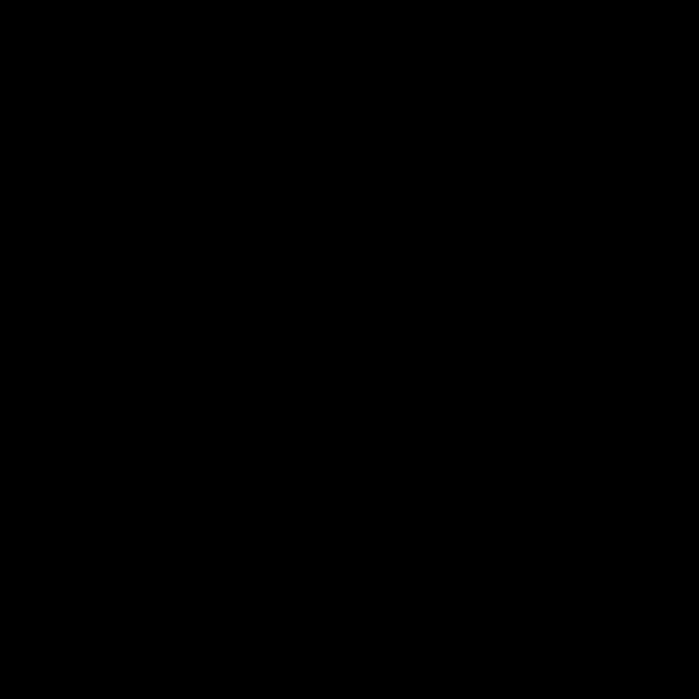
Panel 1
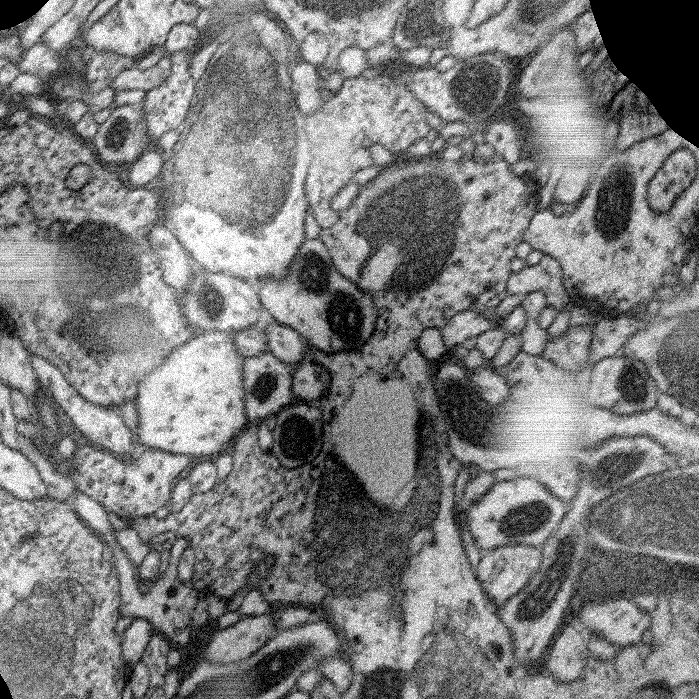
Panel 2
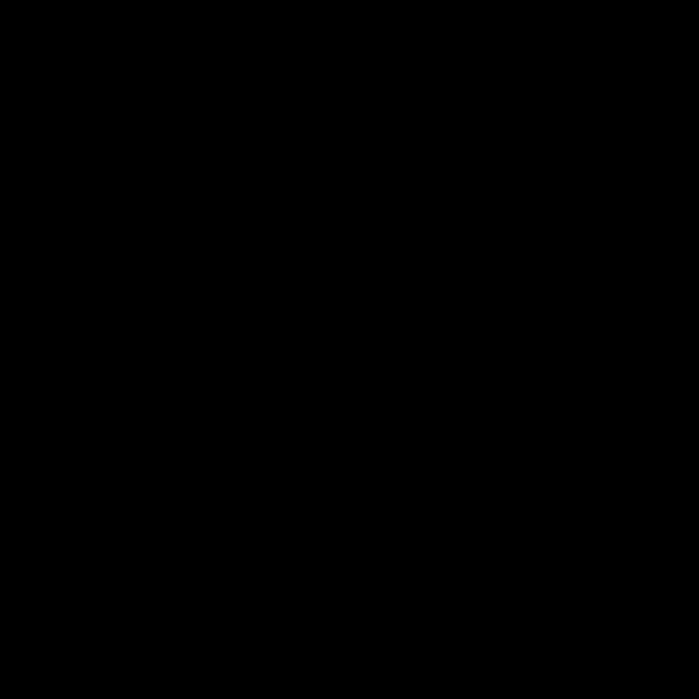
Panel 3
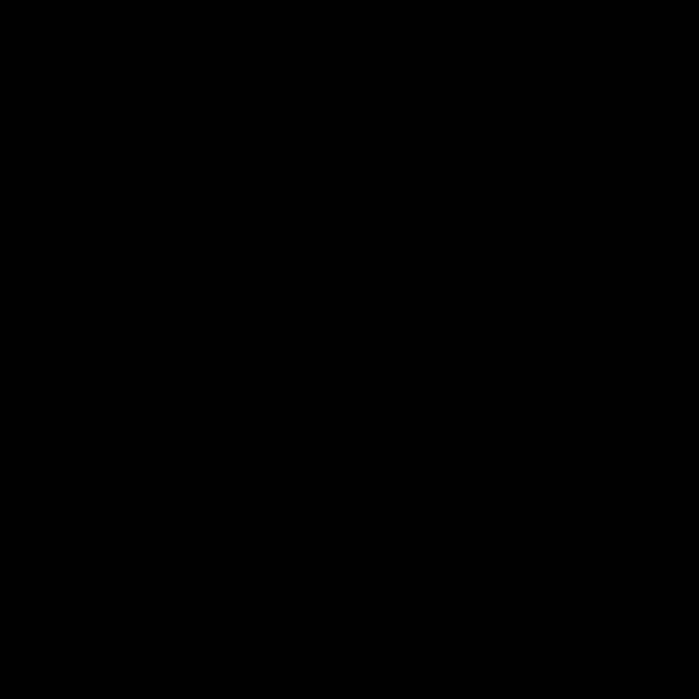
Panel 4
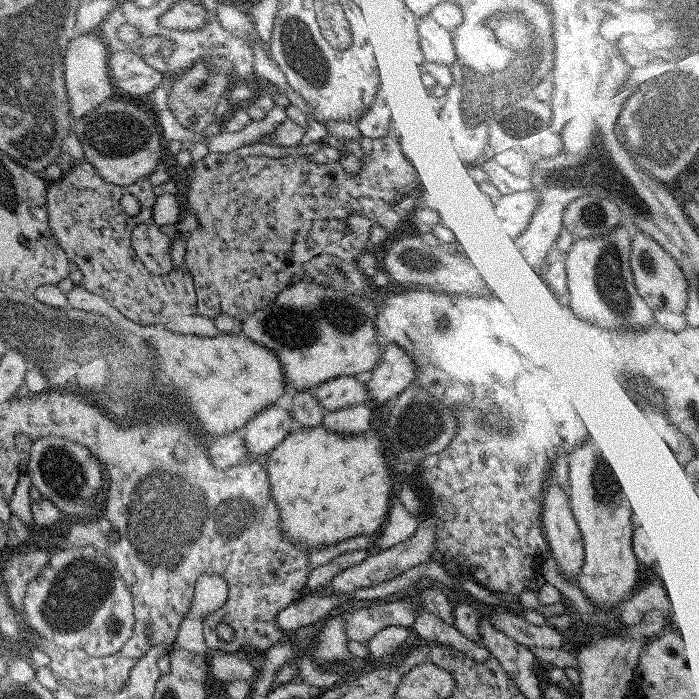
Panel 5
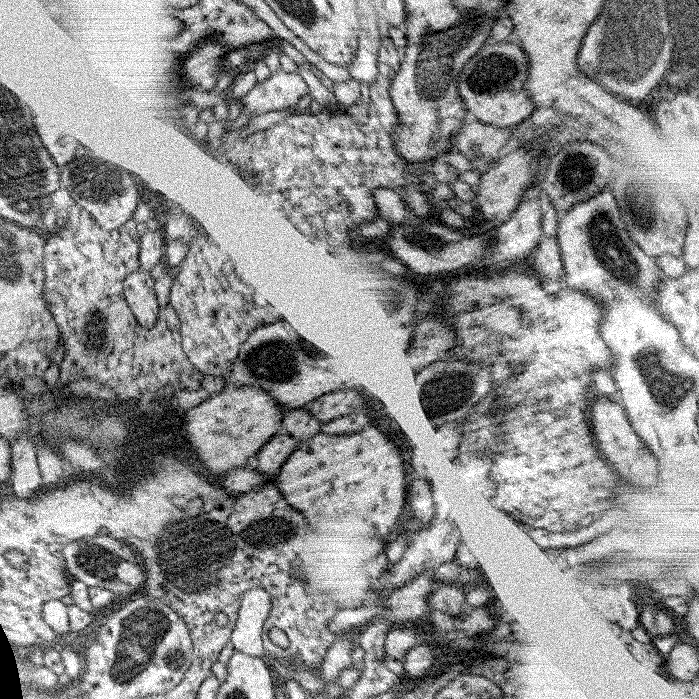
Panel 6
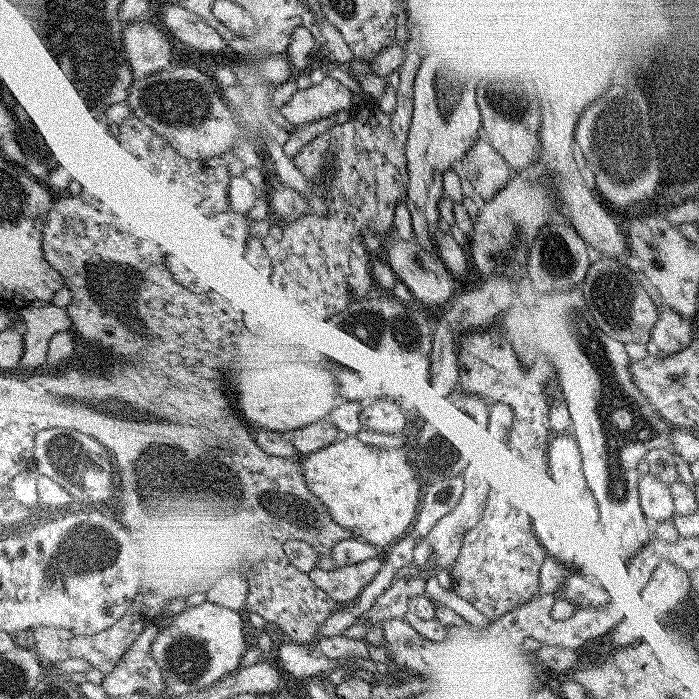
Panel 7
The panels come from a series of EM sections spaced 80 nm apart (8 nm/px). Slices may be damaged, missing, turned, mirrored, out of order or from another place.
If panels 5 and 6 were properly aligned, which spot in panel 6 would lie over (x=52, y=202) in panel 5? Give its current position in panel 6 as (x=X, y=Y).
(x=51, y=263)

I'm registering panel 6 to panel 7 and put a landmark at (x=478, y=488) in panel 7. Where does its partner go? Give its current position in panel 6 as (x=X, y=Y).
(x=505, y=413)

